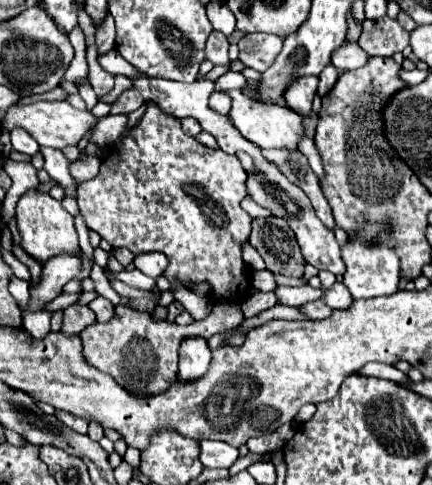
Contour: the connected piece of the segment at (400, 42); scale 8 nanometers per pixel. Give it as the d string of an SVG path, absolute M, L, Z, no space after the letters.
M385 16L377 20L365 20L359 46L369 56L393 56L395 52L403 52L407 44L409 32L403 30L395 18Z

